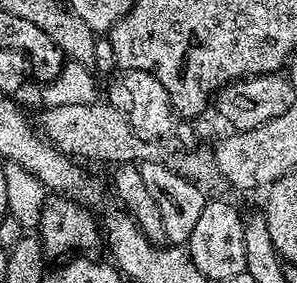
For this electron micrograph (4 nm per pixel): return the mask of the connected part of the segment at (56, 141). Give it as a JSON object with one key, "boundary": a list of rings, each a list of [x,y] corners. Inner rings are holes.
{"boundary":[[[97,102],[86,106],[45,107],[43,111],[44,113],[40,116],[40,125],[38,124],[39,131],[49,144],[54,145],[59,152],[63,152],[66,156],[79,158],[81,161],[109,160],[109,165],[112,166],[143,162],[149,159],[149,145],[138,139],[134,130],[126,122],[126,118],[122,114],[118,114],[118,110],[114,110],[107,102]]]}

